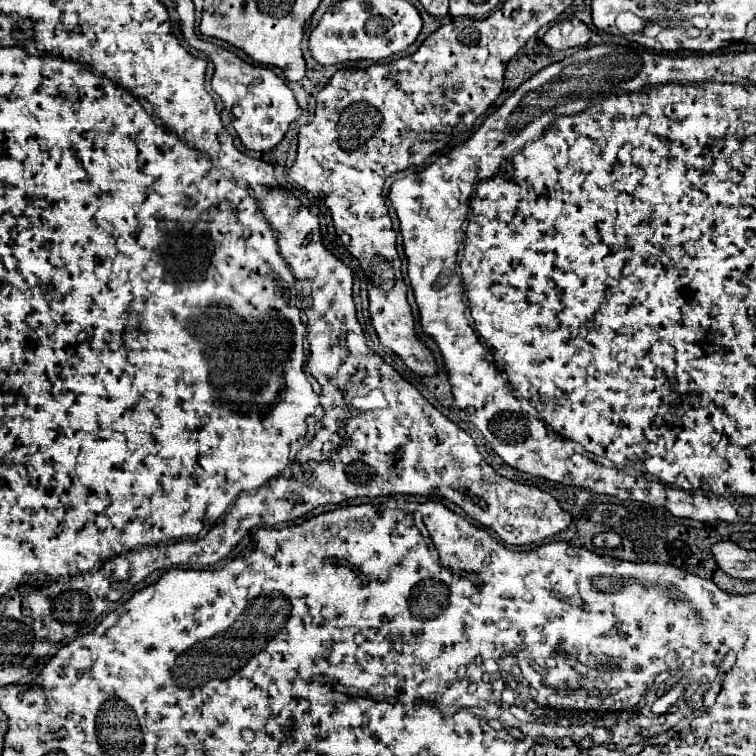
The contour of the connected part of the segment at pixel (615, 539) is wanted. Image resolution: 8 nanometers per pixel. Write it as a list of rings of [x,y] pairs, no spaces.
[[[606,531],[606,533],[598,533],[594,537],[594,543],[596,547],[618,547],[620,545],[620,537],[612,531]]]

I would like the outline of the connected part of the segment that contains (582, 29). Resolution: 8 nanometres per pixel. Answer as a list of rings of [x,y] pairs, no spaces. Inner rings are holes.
[[[566,17],[556,21],[542,37],[542,41],[552,51],[562,51],[570,47],[584,47],[592,37],[592,31],[586,23],[578,21],[576,17]]]

